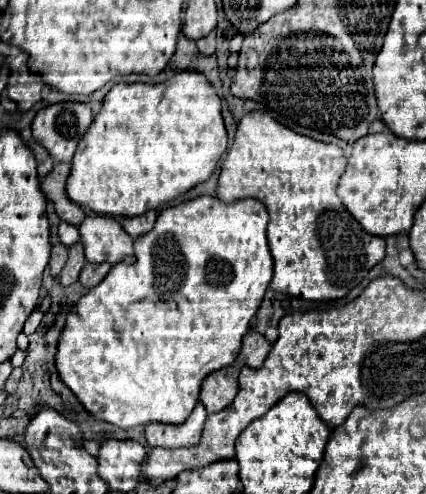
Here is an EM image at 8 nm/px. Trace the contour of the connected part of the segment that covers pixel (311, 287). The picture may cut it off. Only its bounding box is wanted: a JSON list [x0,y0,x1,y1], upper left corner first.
[218,111,386,301]

